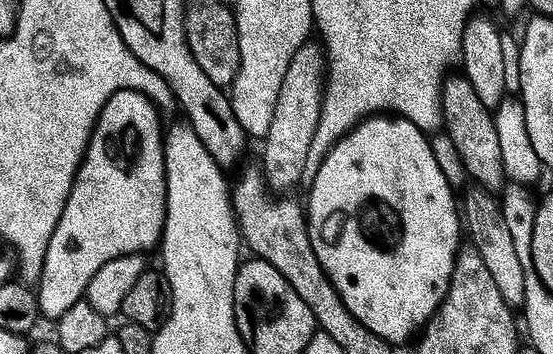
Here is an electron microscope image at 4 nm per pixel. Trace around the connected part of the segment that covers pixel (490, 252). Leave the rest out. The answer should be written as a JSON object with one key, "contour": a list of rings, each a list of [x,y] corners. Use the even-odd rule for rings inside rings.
{"contour":[[[471,185],[466,199],[461,199],[460,214],[464,219],[464,234],[468,237],[469,245],[475,246],[484,260],[488,272],[492,272],[492,280],[496,280],[496,288],[500,288],[500,296],[511,308],[518,308],[525,300],[525,280],[523,265],[516,256],[515,245],[512,244],[511,233],[501,212],[501,201],[491,191],[483,186]]]}

